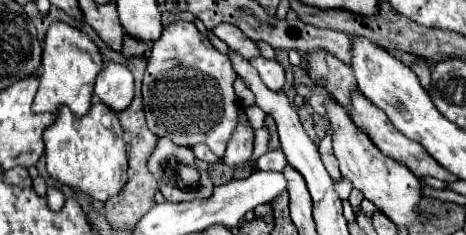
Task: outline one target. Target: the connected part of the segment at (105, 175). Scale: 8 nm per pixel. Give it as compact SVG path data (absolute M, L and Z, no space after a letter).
M94 102L90 112L80 120L76 120L68 108L62 108L54 124L44 132L44 144L48 174L72 190L84 192L96 202L106 202L108 198L120 194L128 180L124 132L118 122L118 114L114 114L110 108L104 108L104 104Z

